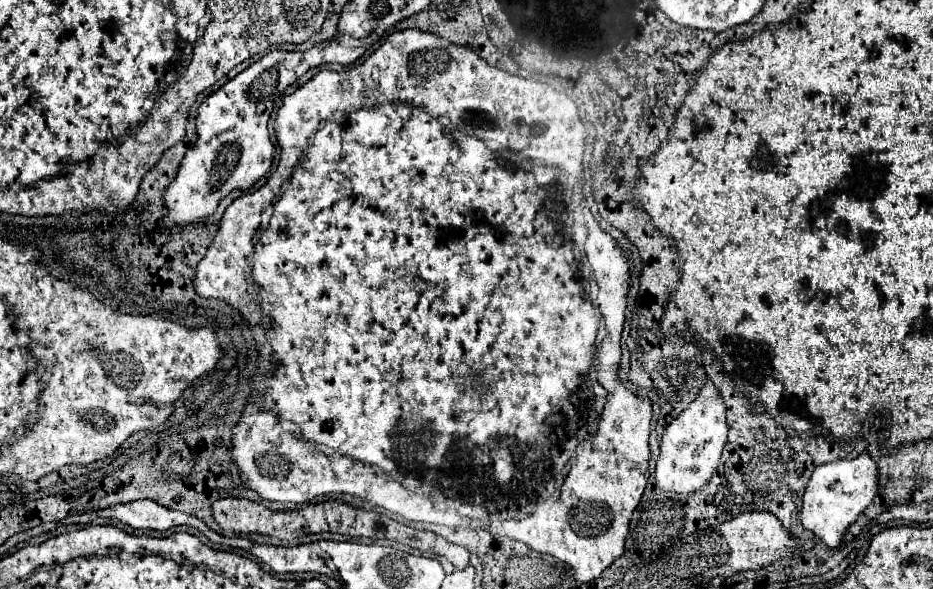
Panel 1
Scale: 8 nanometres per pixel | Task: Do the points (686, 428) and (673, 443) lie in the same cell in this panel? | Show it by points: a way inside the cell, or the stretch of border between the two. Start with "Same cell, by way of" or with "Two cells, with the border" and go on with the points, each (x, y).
Same cell, by way of (679, 436)

